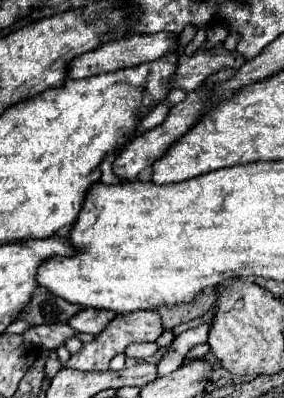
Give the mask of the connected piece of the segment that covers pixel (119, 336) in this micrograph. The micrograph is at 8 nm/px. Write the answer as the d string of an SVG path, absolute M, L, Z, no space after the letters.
M136 311L136 313L128 313L128 315L116 315L116 319L112 319L112 323L108 323L108 327L94 337L94 341L86 343L78 353L74 353L64 367L70 369L80 369L80 371L106 371L108 363L114 355L122 353L130 343L136 341L156 341L158 335L164 331L162 319L156 311Z

